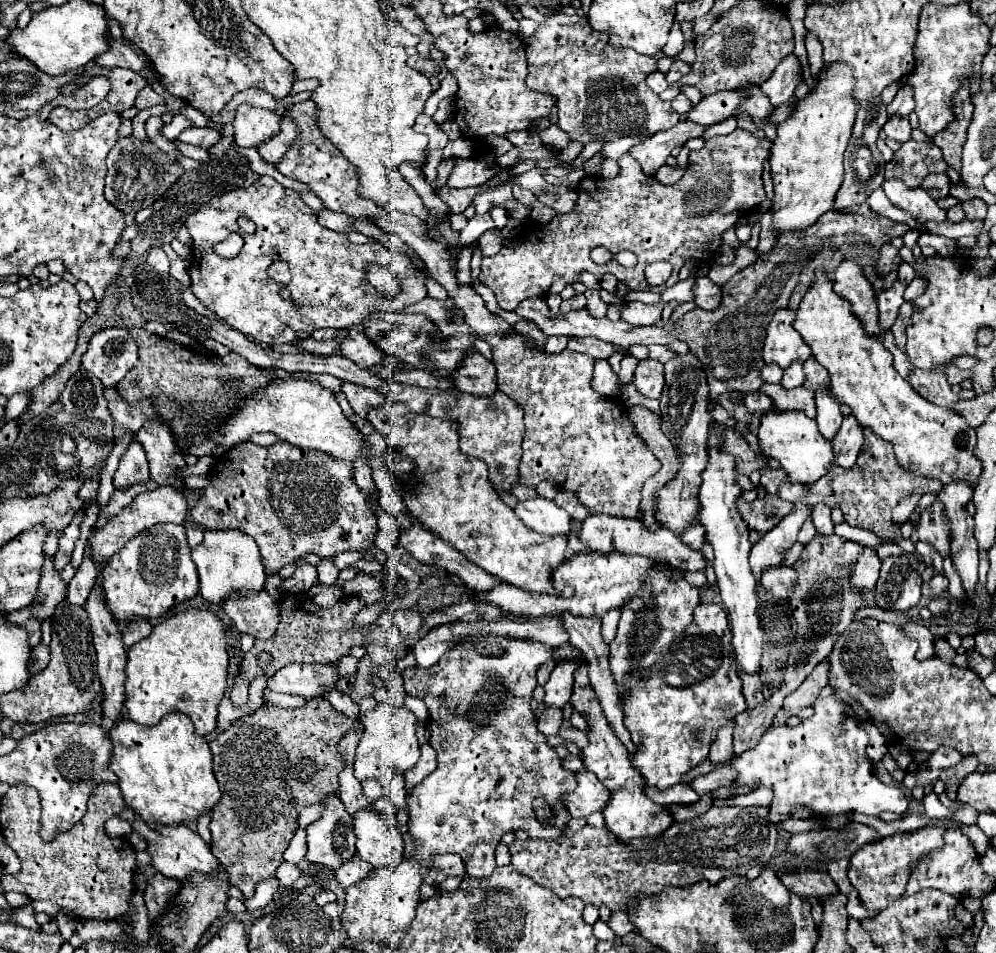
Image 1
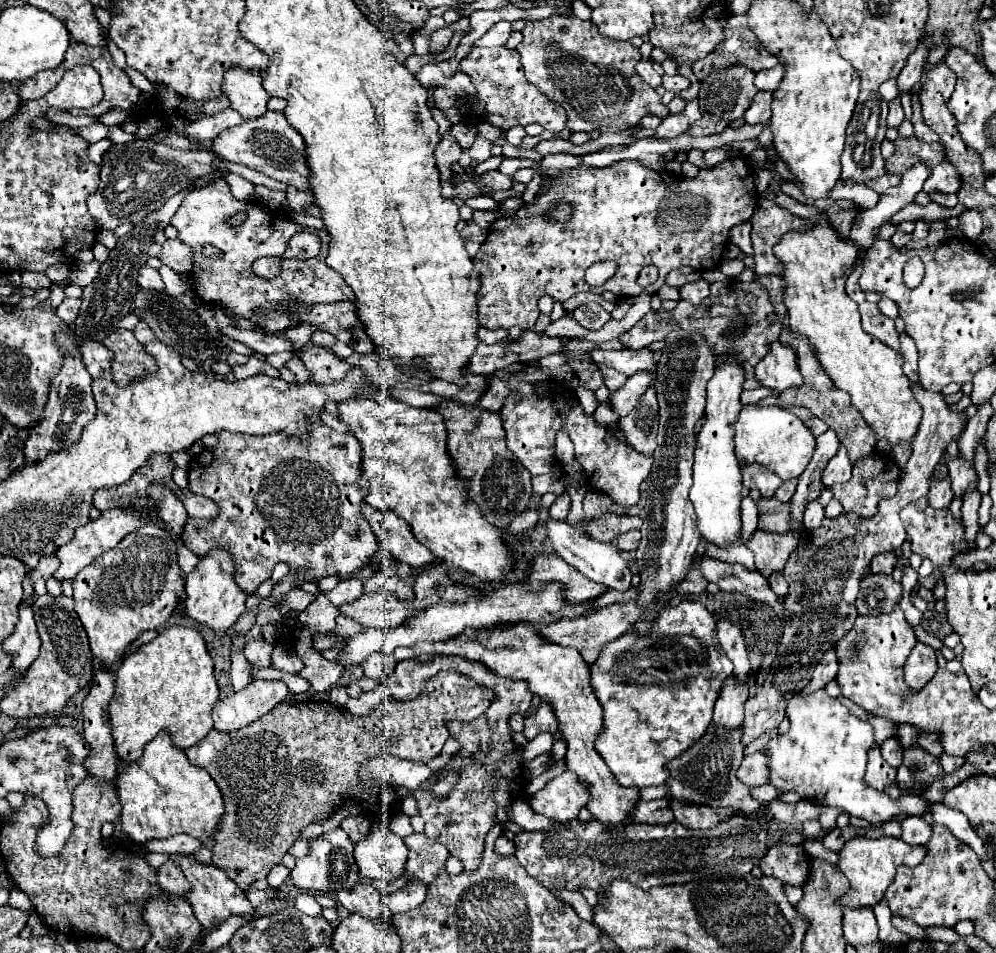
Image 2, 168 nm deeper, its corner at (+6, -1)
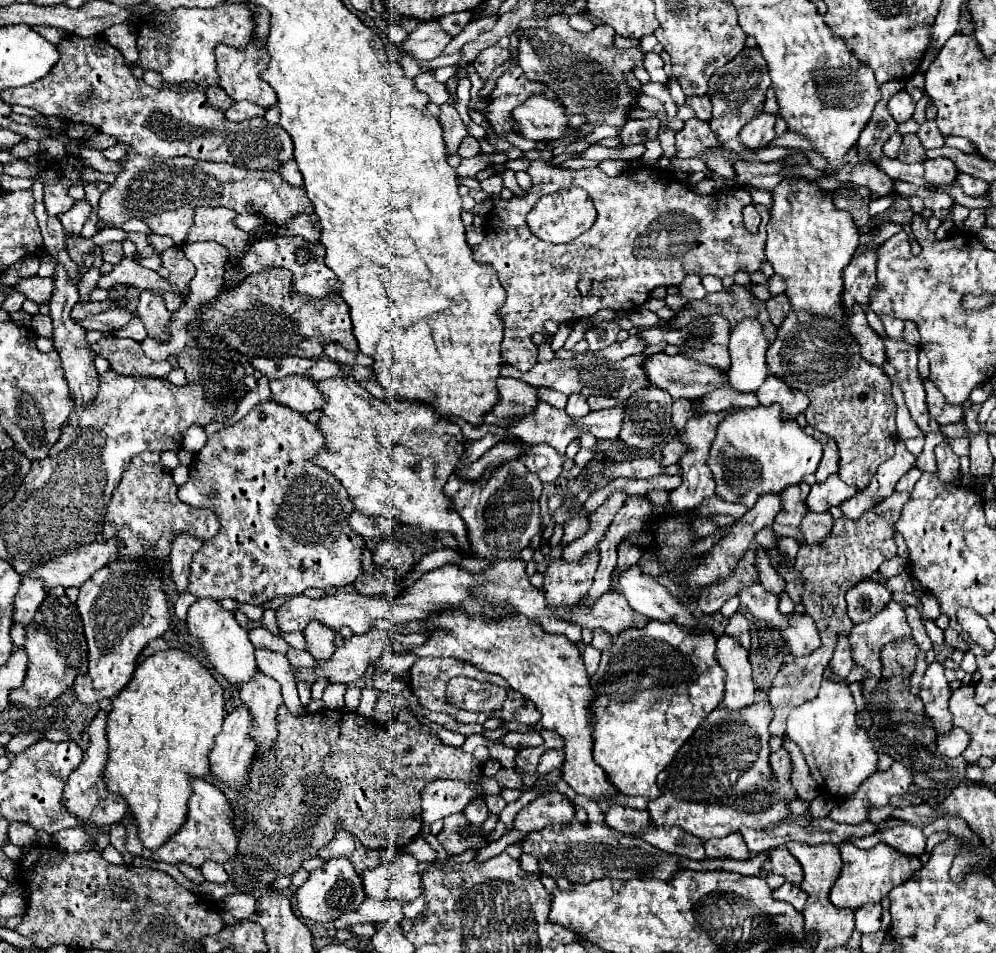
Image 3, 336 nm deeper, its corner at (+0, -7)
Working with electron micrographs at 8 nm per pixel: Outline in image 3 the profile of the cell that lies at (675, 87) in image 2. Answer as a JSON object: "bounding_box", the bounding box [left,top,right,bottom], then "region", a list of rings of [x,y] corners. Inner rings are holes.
{"bounding_box":[686,96,712,120],"region":[[[692,96],[692,98],[686,98],[686,106],[690,106],[696,112],[698,118],[710,120],[712,104],[710,104],[710,98],[708,96]]]}

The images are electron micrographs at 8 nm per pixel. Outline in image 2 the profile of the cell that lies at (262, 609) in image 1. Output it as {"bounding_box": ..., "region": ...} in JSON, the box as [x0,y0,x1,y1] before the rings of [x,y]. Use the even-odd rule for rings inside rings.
{"bounding_box":[244,636,274,668],"region":[[[260,636],[260,638],[250,640],[250,642],[246,644],[244,656],[246,656],[246,660],[252,664],[252,668],[268,668],[268,666],[272,664],[272,658],[270,658],[272,650],[274,650],[274,646],[268,644],[268,642]]]}

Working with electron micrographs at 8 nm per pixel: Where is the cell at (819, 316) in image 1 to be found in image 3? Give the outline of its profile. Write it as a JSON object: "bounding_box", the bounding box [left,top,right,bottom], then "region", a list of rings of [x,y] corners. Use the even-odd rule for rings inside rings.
{"bounding_box":[766,178,888,368],"region":[[[784,178],[774,188],[772,200],[774,206],[770,210],[772,218],[768,222],[766,258],[772,262],[774,272],[784,278],[784,294],[788,296],[792,310],[802,310],[812,316],[838,322],[860,346],[860,356],[868,364],[882,368],[888,362],[886,346],[882,344],[882,338],[870,328],[862,306],[854,304],[852,312],[844,312],[842,308],[842,270],[860,244],[860,234],[852,216],[844,210],[838,210],[828,196],[820,194],[820,188],[814,182],[804,178]]]}

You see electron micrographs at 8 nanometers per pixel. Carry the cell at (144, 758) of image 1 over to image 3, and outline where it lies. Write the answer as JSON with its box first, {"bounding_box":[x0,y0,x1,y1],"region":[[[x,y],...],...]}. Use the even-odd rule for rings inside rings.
{"bounding_box":[126,778,240,868],"region":[[[192,778],[192,796],[188,800],[188,812],[186,812],[186,822],[182,824],[182,828],[178,828],[178,832],[174,836],[170,836],[166,840],[166,844],[162,844],[156,850],[146,850],[146,846],[142,844],[140,836],[138,836],[138,824],[136,818],[132,814],[126,816],[126,850],[130,854],[138,854],[156,862],[168,862],[168,864],[176,864],[176,862],[188,862],[196,868],[200,868],[206,860],[214,860],[214,862],[228,862],[234,858],[240,834],[232,824],[232,808],[230,808],[230,800],[224,796],[224,792],[220,792],[216,786],[208,784],[202,778]]]}

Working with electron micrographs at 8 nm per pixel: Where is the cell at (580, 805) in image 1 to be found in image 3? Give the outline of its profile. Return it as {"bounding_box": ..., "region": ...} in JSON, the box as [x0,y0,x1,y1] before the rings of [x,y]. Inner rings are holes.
{"bounding_box":[514,790,574,832],"region":[[[552,790],[524,806],[514,820],[514,828],[522,832],[534,832],[546,828],[548,824],[570,824],[574,818],[574,802],[566,794]]]}

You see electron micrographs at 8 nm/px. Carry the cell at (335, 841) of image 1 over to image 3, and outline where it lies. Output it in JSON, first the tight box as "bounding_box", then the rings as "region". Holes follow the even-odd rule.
{"bounding_box":[296,856,366,922],"region":[[[342,856],[342,858],[326,860],[324,866],[312,870],[310,878],[298,888],[296,898],[298,898],[298,910],[302,916],[314,922],[332,922],[338,916],[356,910],[366,898],[366,894],[362,888],[362,878],[356,874],[350,860]]]}

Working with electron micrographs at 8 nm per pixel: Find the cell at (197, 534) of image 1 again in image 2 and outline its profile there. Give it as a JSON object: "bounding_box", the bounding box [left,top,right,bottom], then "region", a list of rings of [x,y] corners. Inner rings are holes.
{"bounding_box":[178,546,198,578],"region":[[[180,546],[180,548],[178,548],[178,566],[180,566],[184,578],[196,568],[196,564],[198,564],[198,556],[192,554],[186,546]]]}

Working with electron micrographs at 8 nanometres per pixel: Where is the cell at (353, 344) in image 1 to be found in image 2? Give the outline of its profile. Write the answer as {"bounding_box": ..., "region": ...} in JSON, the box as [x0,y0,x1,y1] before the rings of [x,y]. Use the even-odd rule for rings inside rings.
{"bounding_box":[298,346,352,386],"region":[[[320,346],[304,348],[298,354],[298,358],[306,366],[306,370],[310,372],[310,382],[320,384],[320,386],[340,382],[348,374],[348,370],[352,368],[350,364],[342,362],[336,354],[332,354],[326,348],[320,348]]]}

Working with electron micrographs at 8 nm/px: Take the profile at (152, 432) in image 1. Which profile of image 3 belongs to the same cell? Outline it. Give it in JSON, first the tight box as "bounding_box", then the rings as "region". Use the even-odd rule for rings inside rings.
{"bounding_box":[170,532,202,590],"region":[[[180,532],[172,540],[172,552],[170,552],[170,564],[172,564],[172,580],[176,582],[178,590],[186,590],[188,586],[188,576],[190,576],[190,564],[192,564],[192,554],[202,546],[202,540],[188,534]]]}

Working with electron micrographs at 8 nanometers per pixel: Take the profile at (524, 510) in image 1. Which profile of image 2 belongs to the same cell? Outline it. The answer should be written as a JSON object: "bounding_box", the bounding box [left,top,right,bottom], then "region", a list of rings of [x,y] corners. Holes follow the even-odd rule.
{"bounding_box":[546,520,632,590],"region":[[[548,520],[546,524],[546,530],[548,530],[548,536],[550,536],[550,542],[554,546],[554,550],[560,554],[560,558],[564,562],[568,562],[570,566],[574,566],[580,574],[584,574],[586,578],[590,578],[592,582],[598,582],[598,584],[604,584],[612,590],[628,590],[632,588],[632,572],[630,572],[630,566],[628,562],[620,556],[618,548],[614,544],[608,544],[608,542],[598,542],[594,538],[590,538],[584,530],[580,530],[578,526],[570,526],[568,522],[558,522],[558,520]]]}

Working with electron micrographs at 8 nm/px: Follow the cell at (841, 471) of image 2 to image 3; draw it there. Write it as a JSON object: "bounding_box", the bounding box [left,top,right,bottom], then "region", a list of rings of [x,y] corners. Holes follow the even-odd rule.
{"bounding_box":[806,474,858,512],"region":[[[832,474],[824,482],[816,482],[812,486],[806,504],[812,512],[828,512],[830,506],[840,506],[840,502],[852,498],[856,492],[858,490],[854,486],[844,484],[838,474]]]}

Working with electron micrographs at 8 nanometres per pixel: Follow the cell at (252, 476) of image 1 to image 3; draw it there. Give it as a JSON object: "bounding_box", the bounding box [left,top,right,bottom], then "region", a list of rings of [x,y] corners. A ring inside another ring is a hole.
{"bounding_box":[178,400,366,606],"region":[[[274,400],[256,404],[242,420],[238,420],[234,426],[222,428],[218,432],[214,432],[208,438],[208,444],[194,454],[194,462],[190,464],[190,476],[188,482],[184,486],[178,488],[178,498],[190,506],[200,506],[200,508],[210,508],[218,514],[220,524],[222,524],[222,532],[218,532],[218,536],[204,540],[204,546],[194,554],[192,560],[192,574],[190,574],[190,586],[188,590],[196,596],[196,598],[216,598],[216,600],[224,600],[224,598],[232,598],[238,602],[246,602],[246,604],[256,604],[262,606],[268,600],[272,600],[274,596],[298,596],[302,594],[306,588],[330,588],[330,586],[346,586],[352,584],[362,572],[362,552],[366,550],[366,540],[354,532],[352,528],[348,528],[348,516],[350,512],[354,512],[354,504],[348,498],[346,488],[342,486],[342,482],[338,482],[334,478],[334,474],[330,474],[328,470],[324,470],[322,466],[318,466],[314,462],[314,458],[326,448],[326,438],[322,436],[318,424],[306,420],[304,414],[286,408],[282,404],[276,404]]]}

